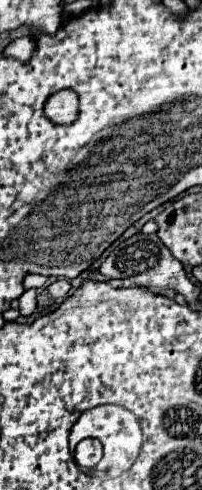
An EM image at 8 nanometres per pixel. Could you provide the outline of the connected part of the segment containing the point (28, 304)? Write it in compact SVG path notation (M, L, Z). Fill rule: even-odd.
M25 289L25 293L19 297L21 315L31 315L35 307L37 307L37 289Z

